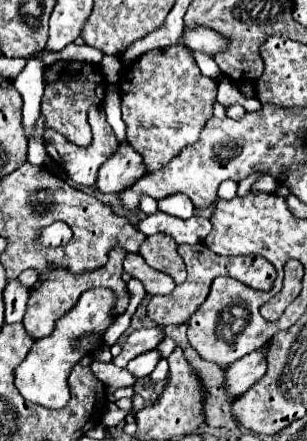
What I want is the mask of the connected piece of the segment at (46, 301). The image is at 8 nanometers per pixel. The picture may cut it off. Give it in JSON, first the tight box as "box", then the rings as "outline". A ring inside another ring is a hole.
{"box":[23,247,129,341],"outline":[[[115,247],[109,253],[109,261],[105,263],[105,267],[99,267],[97,271],[87,271],[87,273],[81,273],[81,275],[73,275],[71,271],[59,267],[59,269],[53,269],[49,273],[41,273],[37,283],[33,287],[29,287],[29,303],[27,303],[27,313],[25,313],[25,319],[23,319],[23,325],[25,325],[25,331],[29,333],[29,337],[33,337],[35,341],[43,339],[43,337],[49,337],[49,333],[53,333],[55,321],[75,307],[81,293],[85,293],[89,289],[95,289],[95,287],[111,289],[115,293],[113,315],[123,315],[127,311],[127,305],[129,305],[127,283],[121,279],[123,259],[125,259],[125,251],[121,247]]]}

